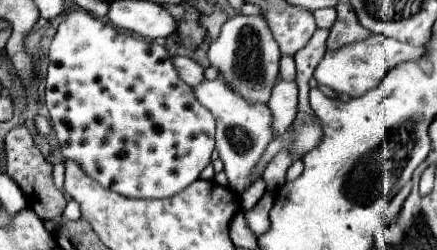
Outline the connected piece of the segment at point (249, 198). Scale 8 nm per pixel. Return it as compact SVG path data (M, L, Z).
M257 180L248 187L241 195L240 195L240 204L241 207L246 211L251 209L260 198L262 198L262 194L264 194L264 190L266 190L266 182L264 180Z

